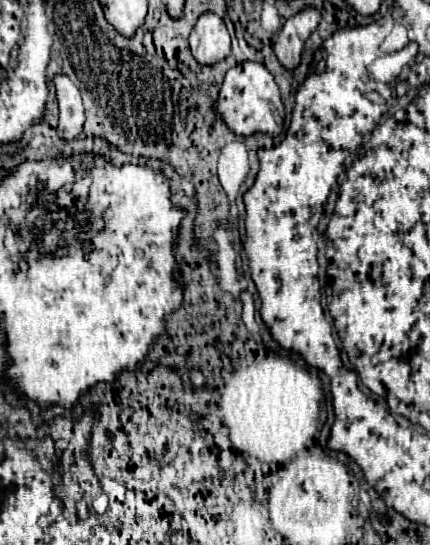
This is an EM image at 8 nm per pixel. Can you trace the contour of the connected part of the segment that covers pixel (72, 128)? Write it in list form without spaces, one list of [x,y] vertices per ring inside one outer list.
[[[62,73],[54,75],[52,83],[56,87],[56,99],[58,99],[58,107],[60,107],[58,133],[64,139],[72,139],[82,131],[82,123],[84,123],[80,91],[78,91],[78,87],[74,87],[70,77],[62,75]]]

